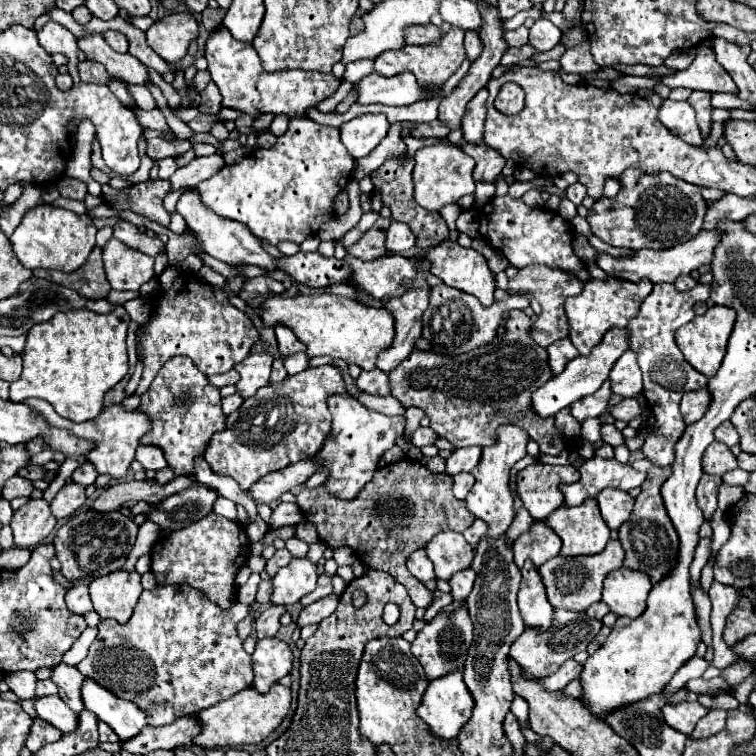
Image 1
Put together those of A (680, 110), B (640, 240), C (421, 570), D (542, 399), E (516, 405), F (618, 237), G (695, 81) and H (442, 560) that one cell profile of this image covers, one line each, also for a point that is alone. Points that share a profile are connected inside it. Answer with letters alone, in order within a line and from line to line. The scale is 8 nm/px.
A
B F
C
D
E
G
H

